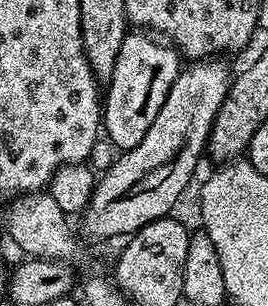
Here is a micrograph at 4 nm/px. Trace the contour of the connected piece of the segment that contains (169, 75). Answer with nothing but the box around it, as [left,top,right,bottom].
[102,32,181,152]

